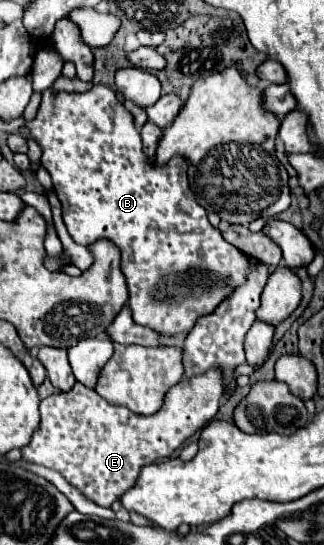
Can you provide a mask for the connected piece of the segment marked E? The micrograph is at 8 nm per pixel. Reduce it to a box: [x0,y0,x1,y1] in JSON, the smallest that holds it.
[22,372,220,508]

